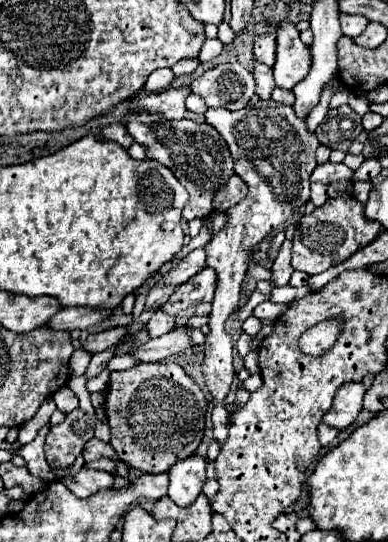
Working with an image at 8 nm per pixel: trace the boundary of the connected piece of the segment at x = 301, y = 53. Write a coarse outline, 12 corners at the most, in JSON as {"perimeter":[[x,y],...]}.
{"perimeter":[[285,17],[277,35],[275,83],[293,89],[311,69],[311,51]]}

